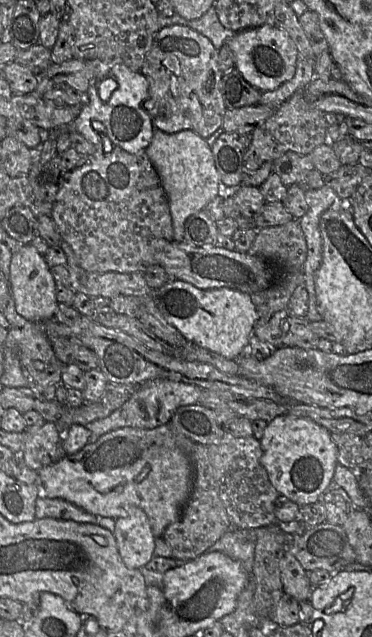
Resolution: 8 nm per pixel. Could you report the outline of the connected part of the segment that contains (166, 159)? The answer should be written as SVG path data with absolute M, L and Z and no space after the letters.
M191 130L176 133L154 131L145 152L154 165L167 195L173 226L173 240L183 241L184 223L191 215L205 209L216 196L222 194L223 185L211 147L207 139Z

